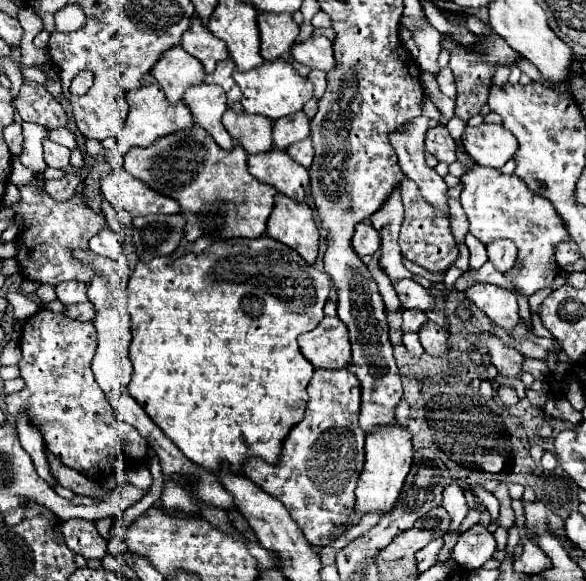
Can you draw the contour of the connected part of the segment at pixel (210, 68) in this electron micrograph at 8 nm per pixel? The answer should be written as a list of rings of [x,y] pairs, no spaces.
[[[192,16],[190,22],[192,22],[192,24],[190,24],[190,28],[184,32],[180,46],[182,46],[188,54],[192,54],[194,58],[198,58],[198,60],[204,64],[206,72],[214,72],[216,62],[226,60],[226,58],[230,56],[230,54],[228,54],[228,48],[226,48],[226,44],[224,44],[222,40],[218,40],[218,38],[202,24],[202,20],[200,20],[198,16]]]

